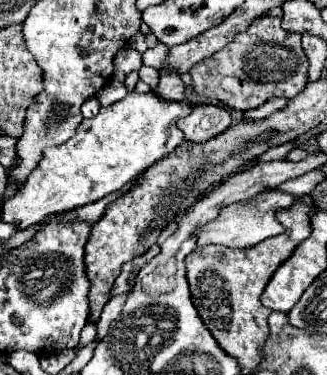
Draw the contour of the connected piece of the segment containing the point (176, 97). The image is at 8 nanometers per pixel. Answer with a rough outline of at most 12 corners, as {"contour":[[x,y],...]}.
{"contour":[[163,70],[153,88],[159,98],[169,102],[183,100],[179,74]]}

